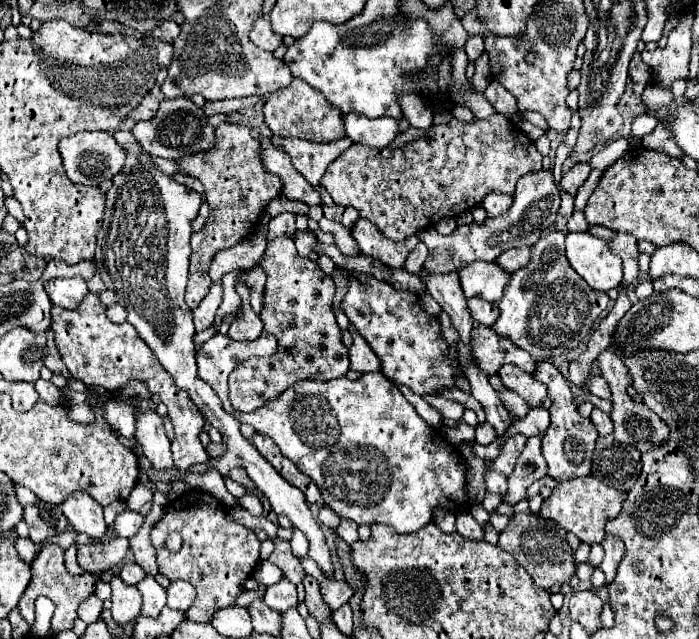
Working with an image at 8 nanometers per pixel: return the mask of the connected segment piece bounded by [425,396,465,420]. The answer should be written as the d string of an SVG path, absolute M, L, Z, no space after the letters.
M427 396L425 400L427 400L435 410L439 410L441 416L447 418L447 420L455 420L455 416L463 416L463 412L465 412L465 406L463 406L463 404L459 404L459 402L455 402L455 400L447 400L447 398L443 398L443 396Z

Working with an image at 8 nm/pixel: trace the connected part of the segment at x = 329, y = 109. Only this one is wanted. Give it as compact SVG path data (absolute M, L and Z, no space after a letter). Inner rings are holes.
M293 78L293 82L287 88L267 96L263 104L263 116L265 116L265 124L269 126L269 130L283 138L295 136L295 138L327 144L327 142L335 142L345 136L343 114L339 112L339 108L329 104L323 92L311 88L307 82L299 78Z

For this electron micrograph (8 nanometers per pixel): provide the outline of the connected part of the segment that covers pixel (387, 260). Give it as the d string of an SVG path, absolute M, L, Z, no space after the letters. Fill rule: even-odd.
M359 218L355 222L355 226L351 230L351 236L357 240L357 244L361 248L361 254L377 258L383 264L387 264L389 268L403 268L403 260L419 244L417 236L411 236L411 238L401 240L401 242L387 240L375 228L375 224L371 224L369 220L363 220L363 218Z

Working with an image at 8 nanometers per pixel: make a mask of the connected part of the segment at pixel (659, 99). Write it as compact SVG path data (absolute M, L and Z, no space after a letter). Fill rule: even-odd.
M653 84L645 86L645 90L641 92L641 102L649 108L649 110L661 110L667 108L673 102L673 94L669 88L657 88Z

